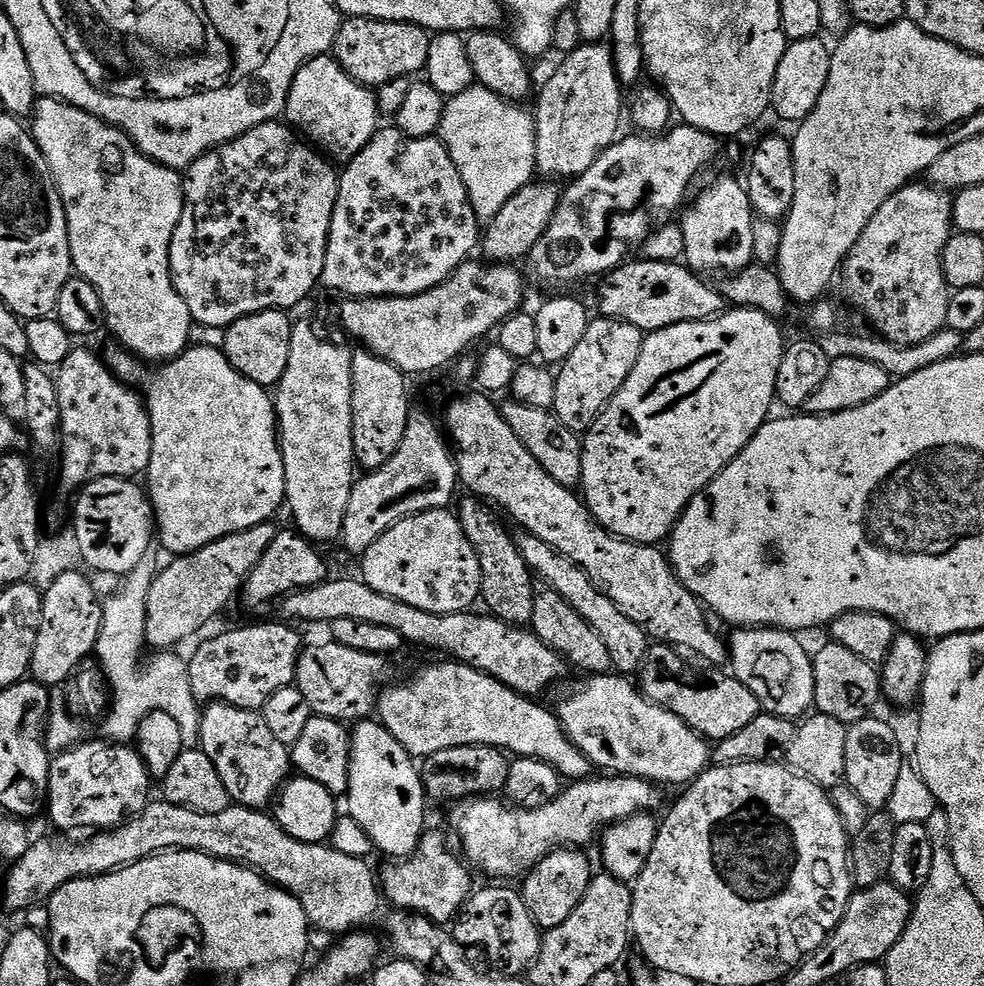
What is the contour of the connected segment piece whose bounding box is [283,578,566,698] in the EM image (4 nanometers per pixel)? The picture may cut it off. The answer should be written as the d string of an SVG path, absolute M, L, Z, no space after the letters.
M363 579L332 580L323 584L297 591L283 601L284 612L296 620L325 620L331 622L338 618L354 618L362 622L374 622L380 626L390 626L398 630L409 645L421 644L424 648L437 648L438 651L453 652L461 664L485 672L507 688L512 688L522 696L539 697L539 692L547 690L564 676L566 661L559 652L548 648L535 632L521 630L511 624L496 619L491 614L484 614L479 620L473 614L439 616L426 610L418 610L406 602L398 602L389 596L378 594L364 583Z

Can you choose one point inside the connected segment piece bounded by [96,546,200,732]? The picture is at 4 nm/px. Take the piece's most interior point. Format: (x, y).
(164, 686)

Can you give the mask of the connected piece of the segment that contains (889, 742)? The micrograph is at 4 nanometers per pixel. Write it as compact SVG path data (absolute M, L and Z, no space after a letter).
M869 718L859 720L848 728L844 779L852 787L854 794L858 794L862 802L866 802L868 809L884 810L889 807L905 761L906 755L900 749L900 740L886 721Z

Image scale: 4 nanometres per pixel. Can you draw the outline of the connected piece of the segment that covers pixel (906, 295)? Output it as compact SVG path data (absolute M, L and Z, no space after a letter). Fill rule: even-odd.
M928 182L920 183L905 184L880 207L842 265L844 288L853 306L868 315L883 339L900 346L921 344L945 327L950 295L944 277L944 251L954 235L954 200L947 191Z

